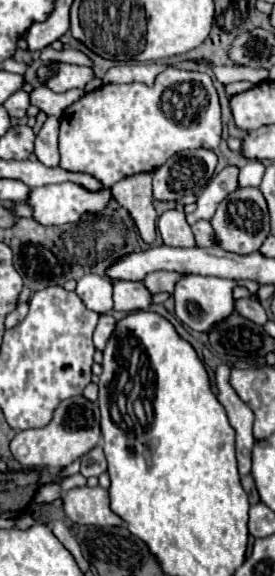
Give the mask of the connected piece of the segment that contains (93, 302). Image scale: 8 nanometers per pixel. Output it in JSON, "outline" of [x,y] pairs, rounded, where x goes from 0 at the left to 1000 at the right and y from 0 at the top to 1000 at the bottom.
{"outline":[[[313,476],[284,486],[276,510],[305,521],[320,538],[342,538],[356,545],[407,542],[407,490],[393,483]]]}

